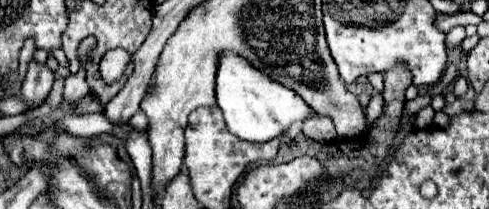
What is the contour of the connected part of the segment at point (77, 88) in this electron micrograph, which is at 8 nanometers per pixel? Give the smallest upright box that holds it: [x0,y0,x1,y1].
[64,69,90,103]

